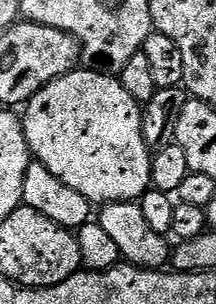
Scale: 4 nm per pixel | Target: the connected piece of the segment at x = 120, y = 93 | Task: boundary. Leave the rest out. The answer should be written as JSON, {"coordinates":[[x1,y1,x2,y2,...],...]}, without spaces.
{"coordinates":[[74,69,67,75,58,75,57,78,52,79,40,91,34,93,29,98,28,103,24,104,23,122,25,124,25,136,29,142,30,152,35,156,36,162,47,165,47,169,51,169,51,173,55,173,55,177,59,177,59,181,63,181,63,185,67,185,67,189,73,189,75,193,79,193,84,199,88,199,90,204,132,203,140,200,141,196,150,190,151,187,149,181,150,160,148,158,137,159,140,155,144,156,146,154,145,142,141,136,142,110,142,104,137,103,135,97,131,97,131,93,127,93,127,89,123,89,120,78,112,75,101,75,98,71,90,71,88,69]]}

